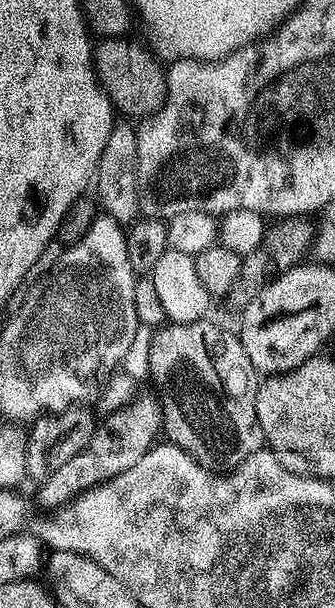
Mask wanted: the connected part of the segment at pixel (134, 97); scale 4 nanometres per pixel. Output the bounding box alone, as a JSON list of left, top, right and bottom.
[94,36,167,119]

